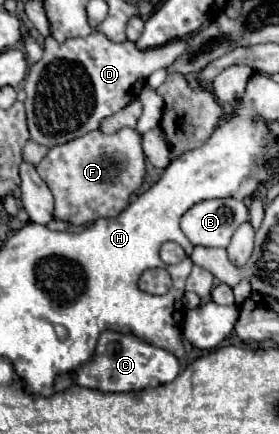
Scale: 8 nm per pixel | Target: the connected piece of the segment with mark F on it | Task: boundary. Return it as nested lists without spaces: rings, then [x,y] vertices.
[[[127,126],[115,134],[93,130],[67,144],[53,146],[37,164],[37,172],[55,196],[55,218],[73,226],[83,226],[97,218],[113,218],[143,184],[145,156],[141,150],[141,134]]]

